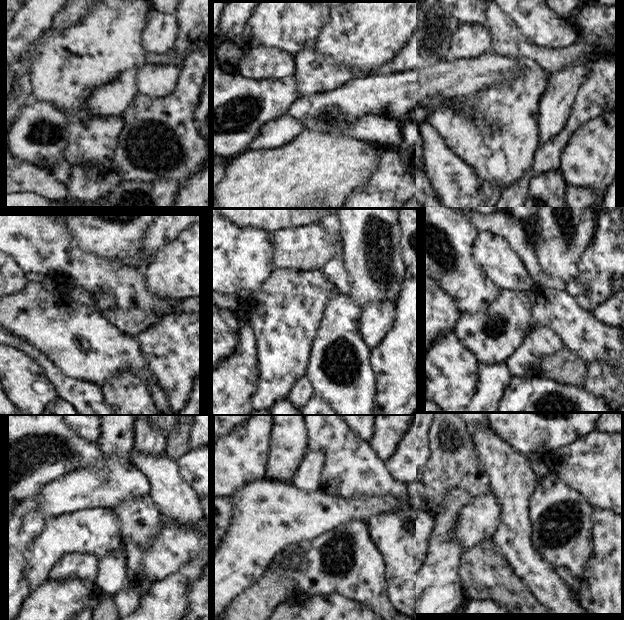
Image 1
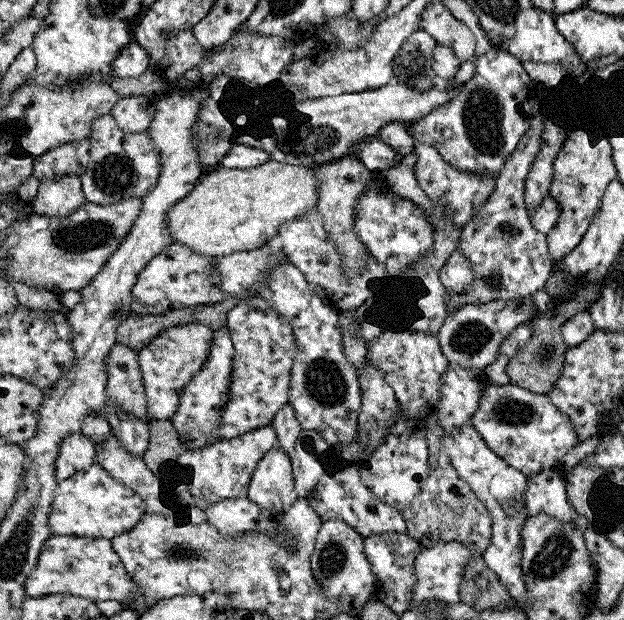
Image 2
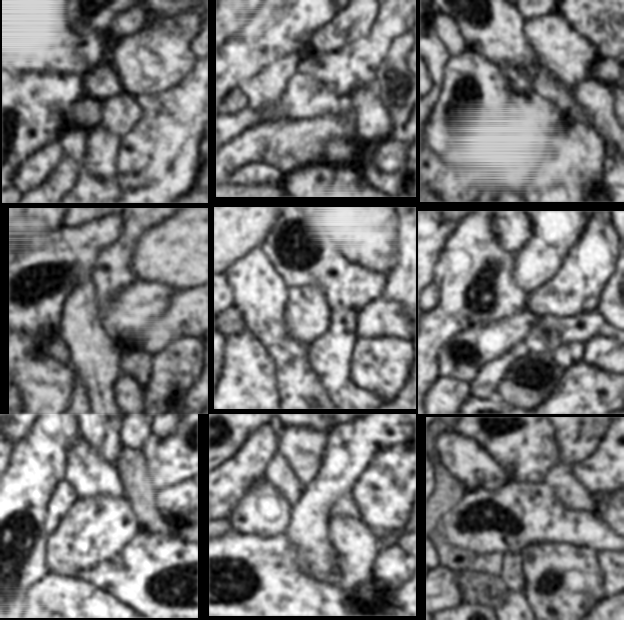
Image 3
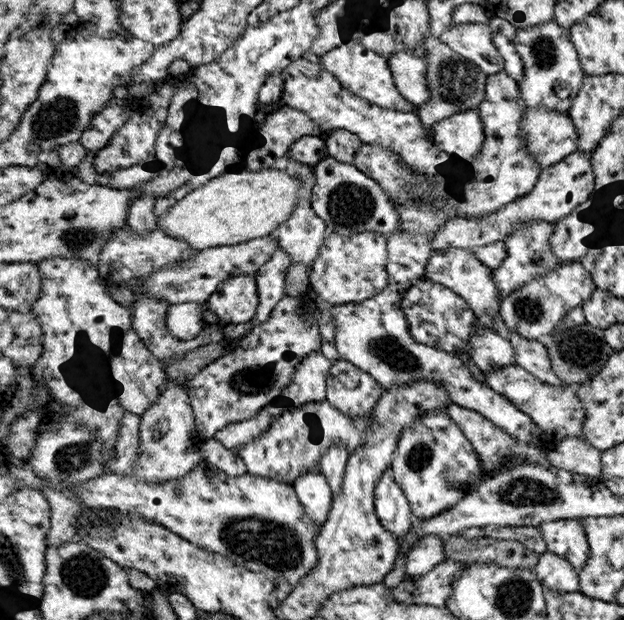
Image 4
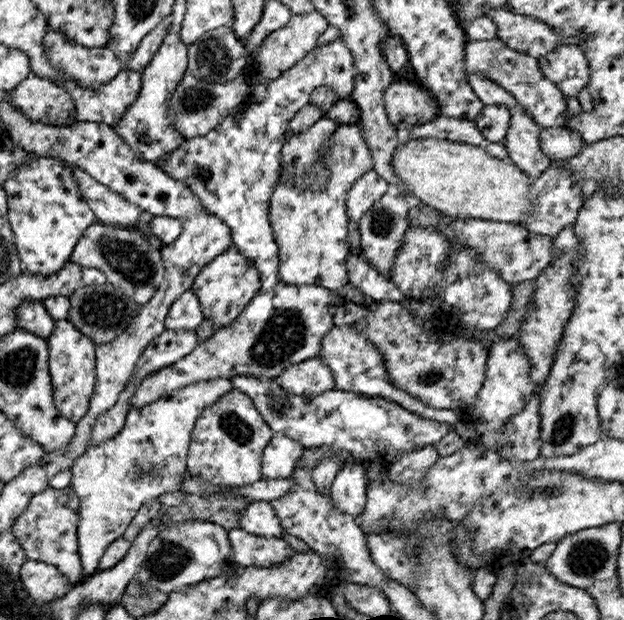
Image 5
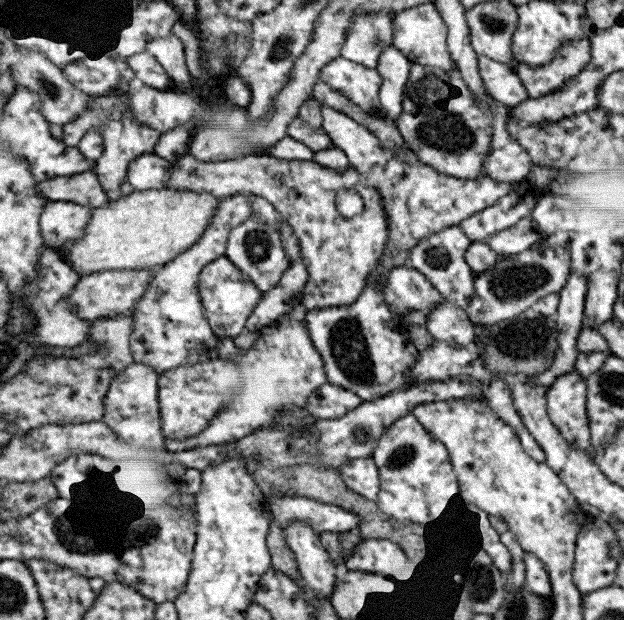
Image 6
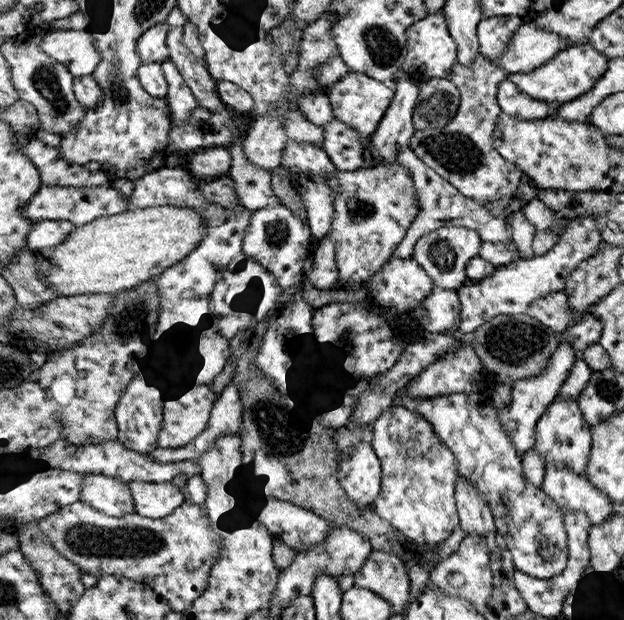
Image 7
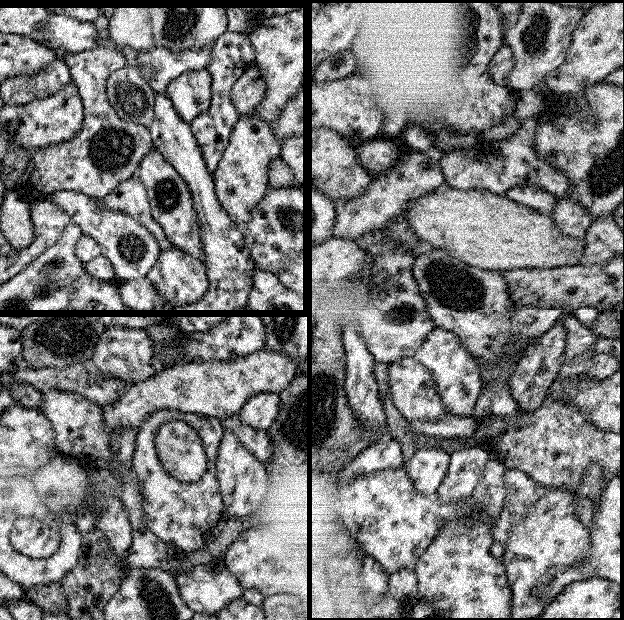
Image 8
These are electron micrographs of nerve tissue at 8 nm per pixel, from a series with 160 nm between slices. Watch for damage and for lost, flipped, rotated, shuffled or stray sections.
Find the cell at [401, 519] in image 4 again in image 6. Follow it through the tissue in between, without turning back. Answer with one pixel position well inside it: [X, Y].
[363, 477]

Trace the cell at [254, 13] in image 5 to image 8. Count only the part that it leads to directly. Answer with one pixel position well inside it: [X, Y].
[227, 264]

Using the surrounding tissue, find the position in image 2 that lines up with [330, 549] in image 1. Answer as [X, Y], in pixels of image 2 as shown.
[314, 568]

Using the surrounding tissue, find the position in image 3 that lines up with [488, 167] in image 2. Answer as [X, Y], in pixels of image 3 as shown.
[462, 179]

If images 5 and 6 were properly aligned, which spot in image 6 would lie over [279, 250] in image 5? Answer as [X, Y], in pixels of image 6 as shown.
[358, 280]

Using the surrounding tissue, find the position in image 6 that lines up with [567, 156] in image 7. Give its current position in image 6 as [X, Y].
[570, 137]

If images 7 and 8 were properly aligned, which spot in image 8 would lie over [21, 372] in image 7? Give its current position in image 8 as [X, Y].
[583, 331]

